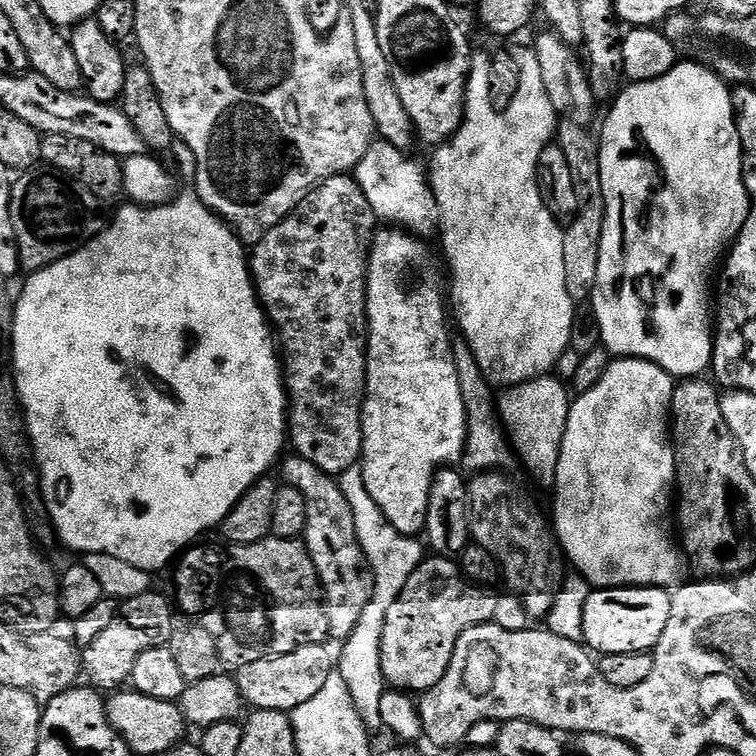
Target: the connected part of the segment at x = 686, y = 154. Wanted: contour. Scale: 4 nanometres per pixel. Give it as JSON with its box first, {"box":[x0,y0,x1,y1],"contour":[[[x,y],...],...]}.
{"box":[590,62,750,378],"contour":[[[680,62],[662,78],[629,83],[609,108],[612,109],[604,120],[604,129],[598,132],[600,177],[604,195],[604,225],[598,254],[598,278],[590,297],[590,307],[598,318],[600,327],[600,343],[613,357],[650,360],[654,364],[659,364],[673,378],[696,378],[709,371],[714,347],[711,335],[700,336],[700,332],[706,331],[707,328],[709,331],[710,328],[708,283],[711,280],[713,283],[714,273],[726,249],[740,235],[744,223],[748,221],[750,211],[748,188],[744,185],[744,147],[740,141],[740,127],[736,125],[732,92],[710,69],[703,68],[700,64]]]}

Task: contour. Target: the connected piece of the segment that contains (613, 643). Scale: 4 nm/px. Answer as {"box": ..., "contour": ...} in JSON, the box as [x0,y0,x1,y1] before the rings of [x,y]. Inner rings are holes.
{"box":[583,586,672,654],"contour":[[[629,586],[627,588],[596,588],[589,591],[584,611],[583,643],[593,653],[630,654],[652,652],[670,622],[672,592],[664,586]]]}

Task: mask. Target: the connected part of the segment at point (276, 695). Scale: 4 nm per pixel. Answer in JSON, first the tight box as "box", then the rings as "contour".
{"box":[234,642,341,714],"contour":[[[336,642],[304,644],[290,654],[267,656],[258,662],[242,666],[235,673],[234,679],[245,701],[253,709],[278,710],[292,714],[322,690],[331,672],[338,668],[340,650],[341,645]]]}

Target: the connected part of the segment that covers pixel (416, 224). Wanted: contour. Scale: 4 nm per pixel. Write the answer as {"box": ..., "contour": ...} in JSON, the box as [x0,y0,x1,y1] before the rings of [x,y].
{"box":[354,139,441,238],"contour":[[[373,139],[362,162],[356,164],[354,178],[362,194],[366,194],[366,202],[370,202],[377,221],[388,226],[399,226],[421,238],[428,238],[435,228],[437,231],[441,227],[440,207],[432,192],[430,176],[425,165],[423,168],[408,155],[405,149],[390,146],[390,142]]]}

